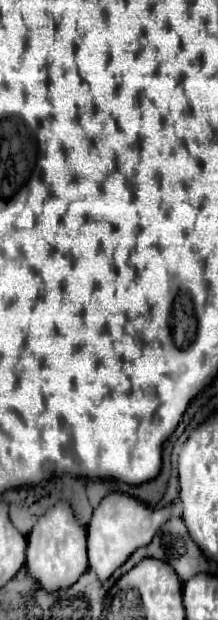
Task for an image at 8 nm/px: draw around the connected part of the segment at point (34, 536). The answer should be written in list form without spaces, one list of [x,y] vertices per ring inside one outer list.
[[[58,501],[52,509],[48,509],[44,517],[38,519],[32,533],[28,535],[26,569],[28,569],[28,575],[34,581],[40,581],[40,587],[48,593],[68,589],[88,569],[86,529],[76,521],[72,507],[66,501]]]

